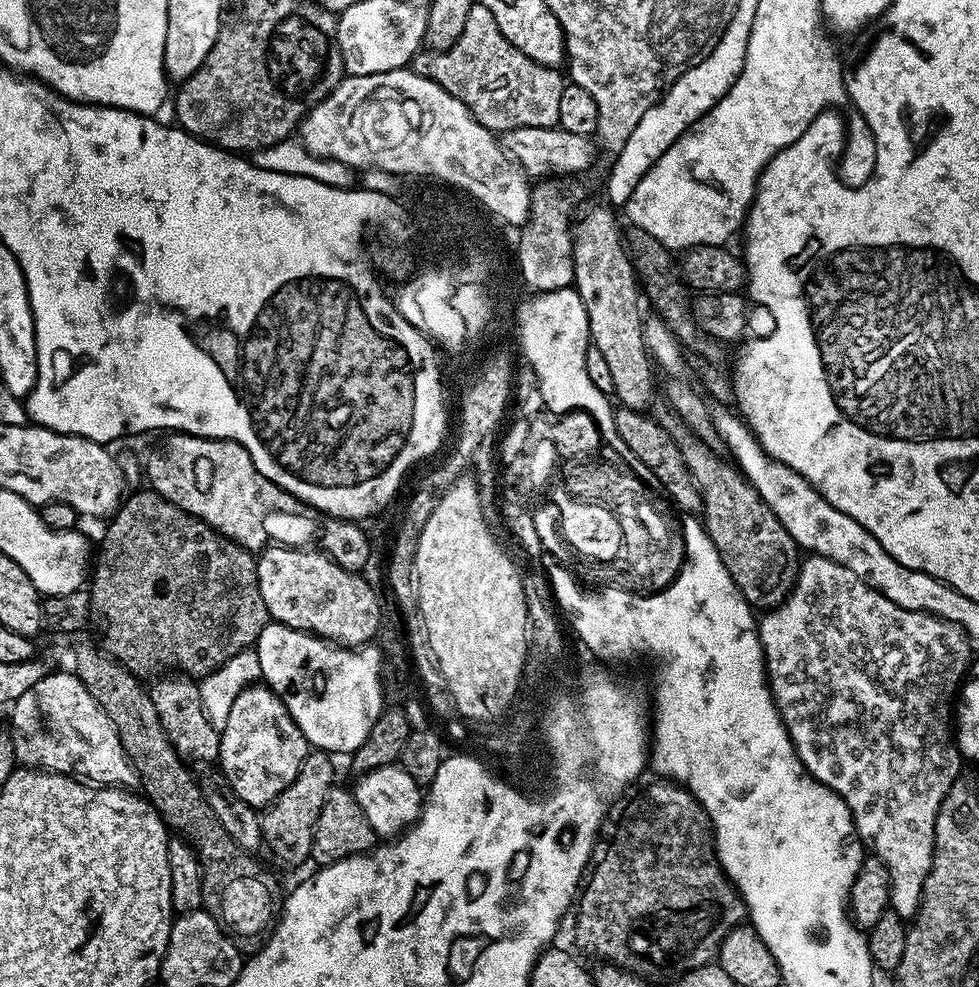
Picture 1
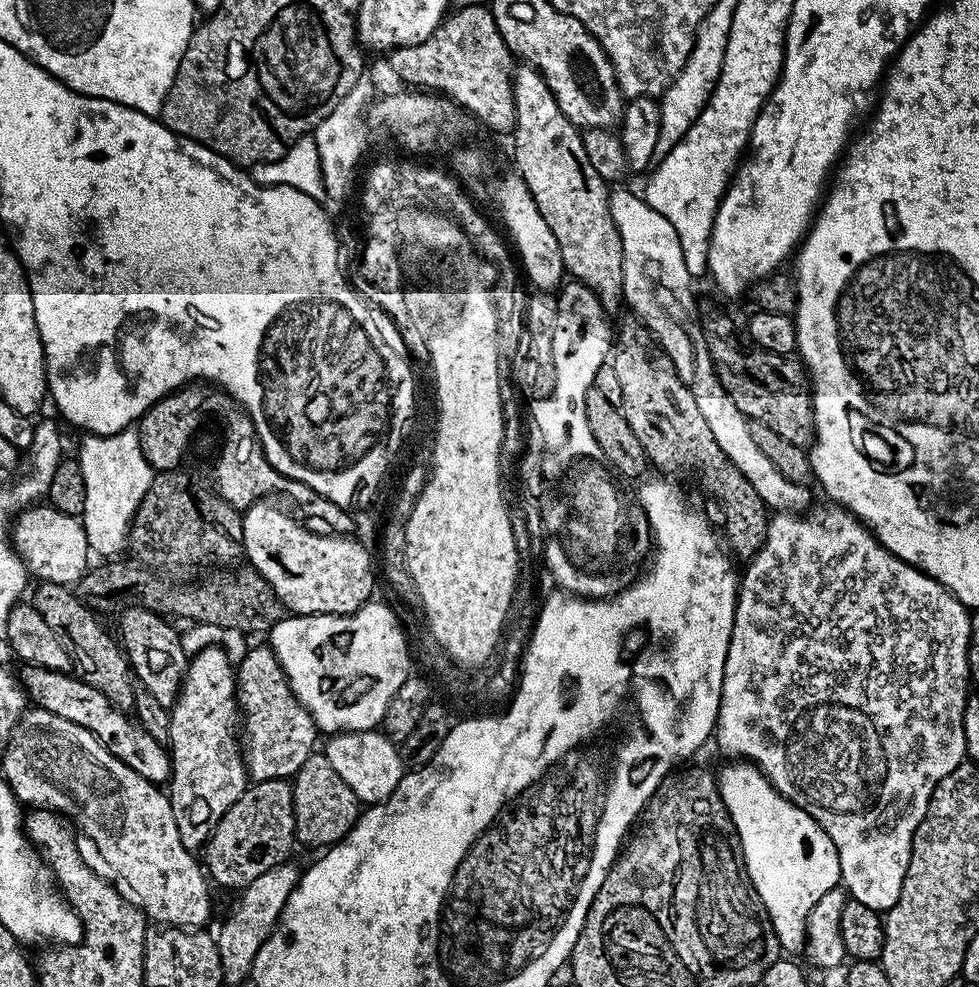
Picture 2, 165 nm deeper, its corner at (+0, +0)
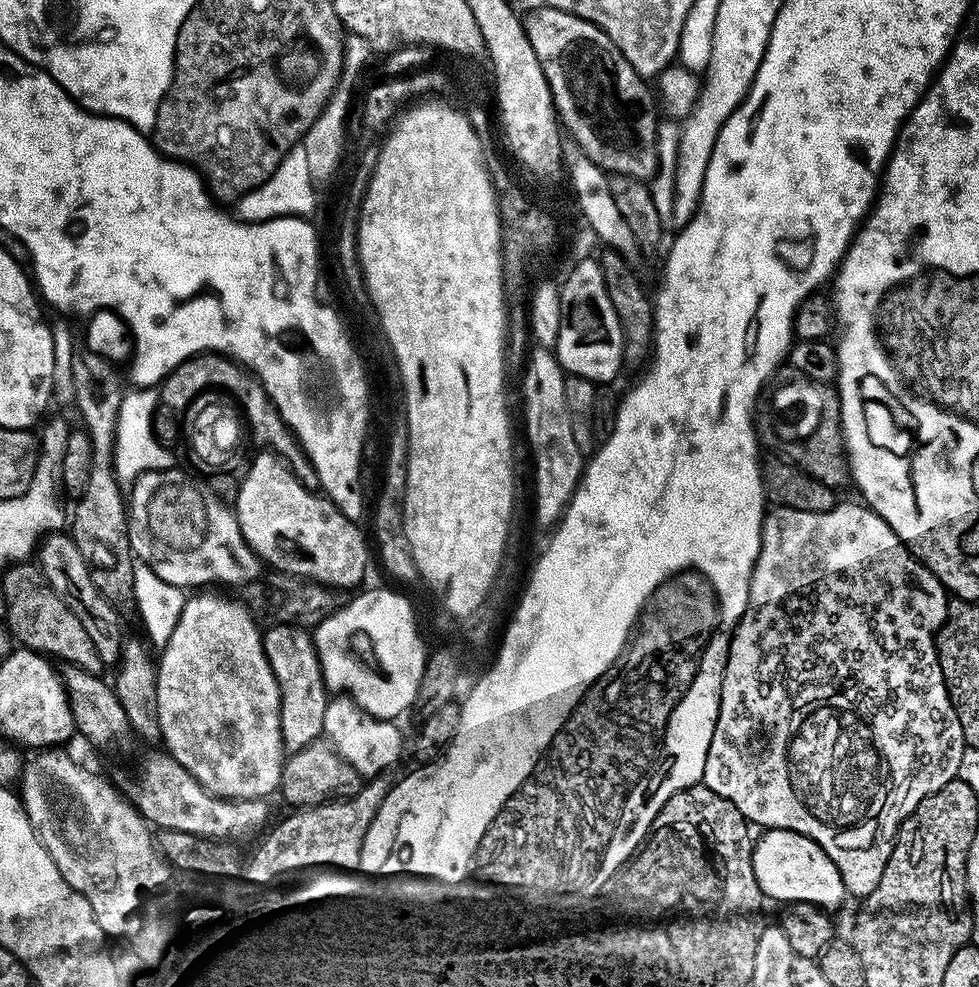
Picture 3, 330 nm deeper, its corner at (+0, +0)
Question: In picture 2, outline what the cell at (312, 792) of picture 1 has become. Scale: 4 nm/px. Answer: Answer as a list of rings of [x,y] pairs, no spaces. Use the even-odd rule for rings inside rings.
[[[287,779],[257,780],[249,783],[242,798],[238,798],[238,802],[234,802],[234,806],[222,814],[218,826],[214,826],[212,837],[202,849],[202,864],[213,885],[221,884],[224,888],[243,890],[247,884],[254,882],[254,878],[266,874],[266,870],[274,870],[274,866],[289,863],[291,856],[288,855],[297,844],[291,783]]]

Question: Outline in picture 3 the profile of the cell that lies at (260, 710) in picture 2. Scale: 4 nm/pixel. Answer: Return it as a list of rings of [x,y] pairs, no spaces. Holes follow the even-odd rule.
[[[273,623],[272,628],[265,627],[264,653],[270,662],[270,670],[278,684],[280,691],[280,730],[285,753],[302,750],[310,742],[321,739],[324,731],[324,719],[326,718],[326,706],[330,699],[328,687],[324,684],[324,675],[320,673],[320,663],[316,657],[316,641],[313,633],[306,628],[300,628],[296,624]]]

